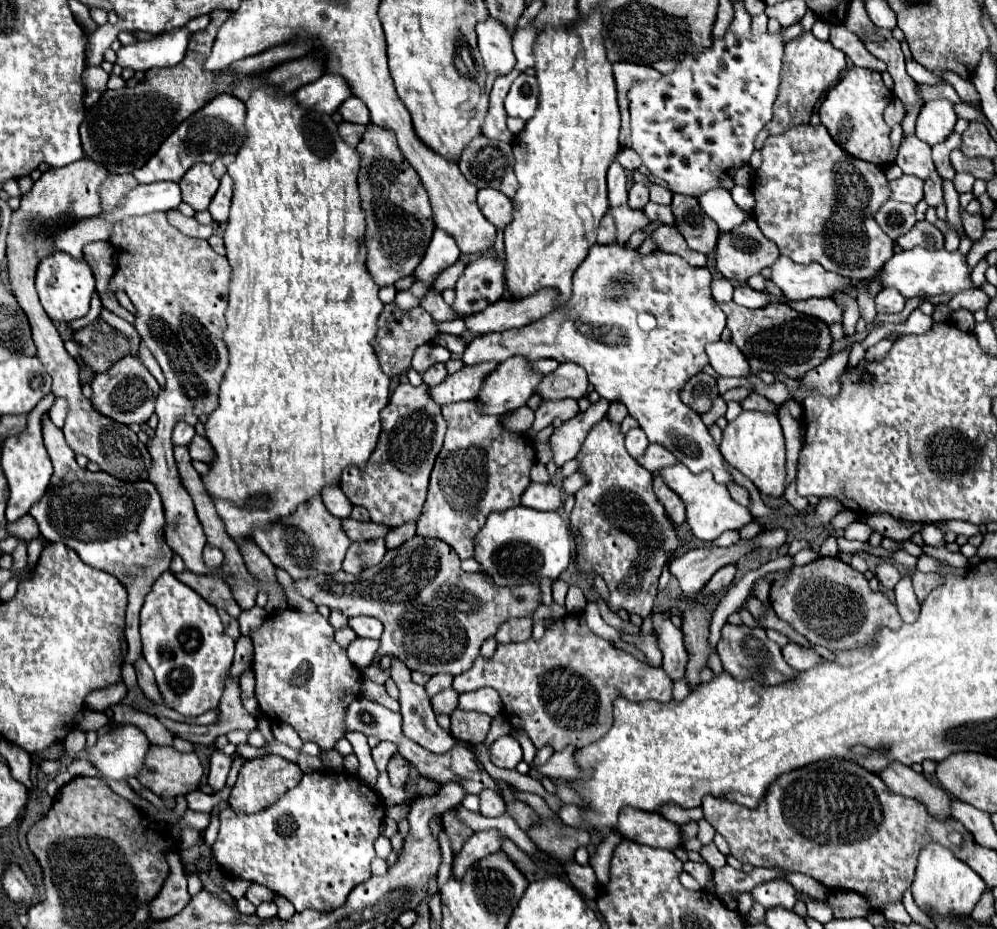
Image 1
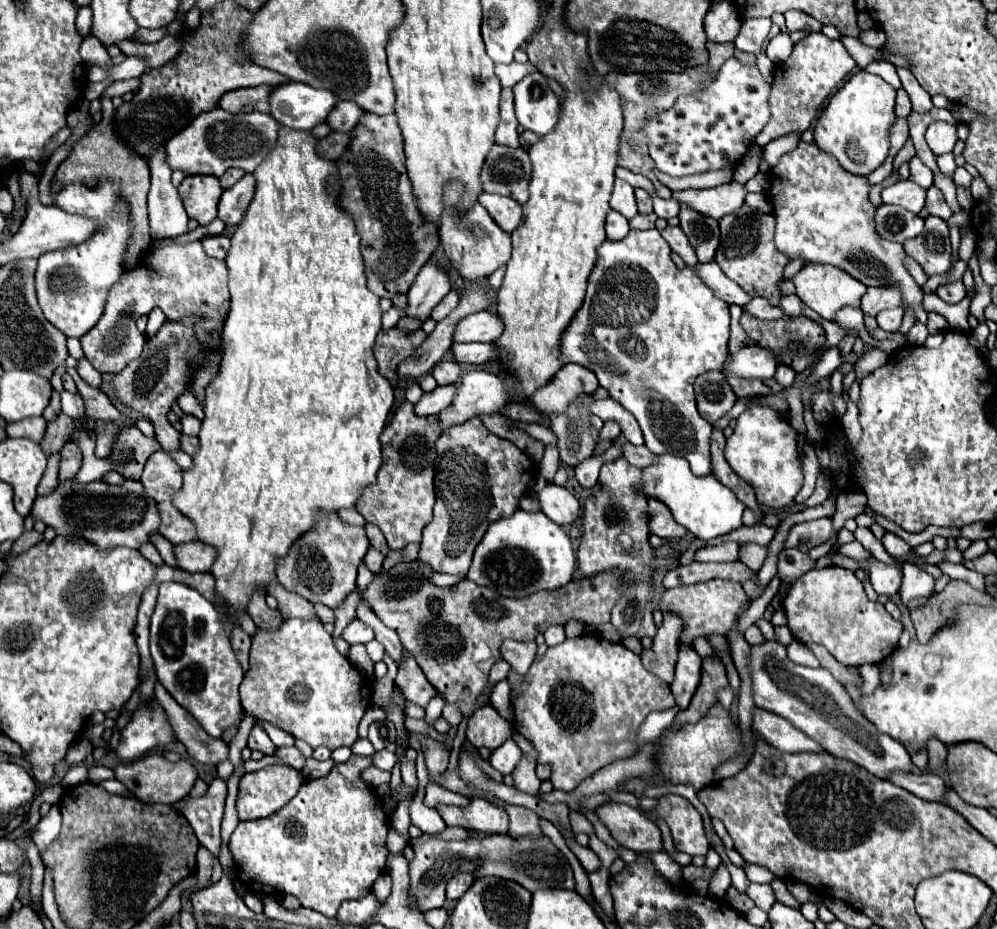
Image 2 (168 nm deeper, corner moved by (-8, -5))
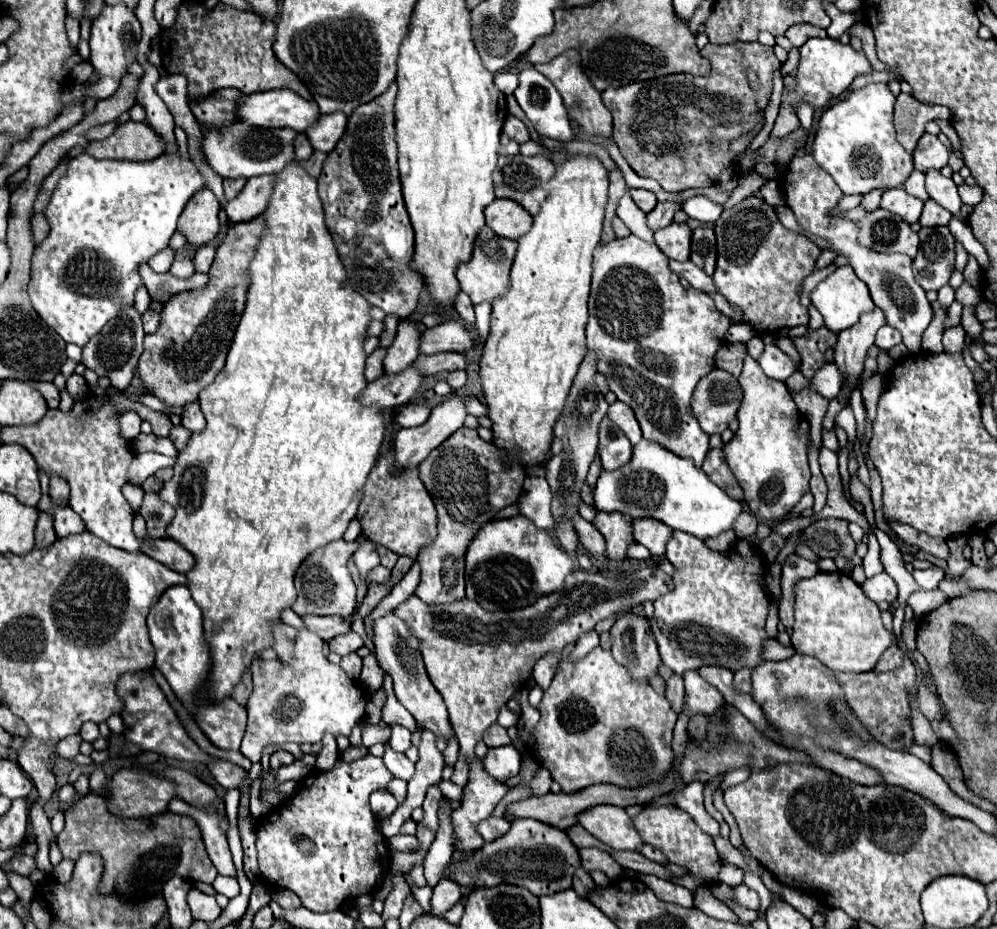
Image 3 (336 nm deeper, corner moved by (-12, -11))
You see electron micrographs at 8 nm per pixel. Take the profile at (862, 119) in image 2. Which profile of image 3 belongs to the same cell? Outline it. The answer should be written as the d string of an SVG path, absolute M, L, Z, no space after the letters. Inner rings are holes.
M867 84L849 92L847 98L823 112L811 154L845 194L867 194L873 188L895 188L911 174L913 160L895 138L895 100L897 98L887 84Z

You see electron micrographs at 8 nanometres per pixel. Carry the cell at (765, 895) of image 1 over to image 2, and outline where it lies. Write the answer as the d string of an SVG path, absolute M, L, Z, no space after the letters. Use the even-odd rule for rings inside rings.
M749 884L747 886L747 896L755 902L757 908L761 908L765 912L775 904L775 894L773 894L769 884Z

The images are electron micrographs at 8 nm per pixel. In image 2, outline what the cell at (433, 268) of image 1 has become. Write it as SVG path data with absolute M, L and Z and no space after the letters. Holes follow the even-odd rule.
M425 264L407 292L407 316L421 322L427 320L433 306L437 306L449 290L451 286L447 274L433 264Z

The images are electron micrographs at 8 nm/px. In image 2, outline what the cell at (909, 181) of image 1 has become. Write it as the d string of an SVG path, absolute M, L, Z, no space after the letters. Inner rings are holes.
M901 180L885 188L881 192L881 198L885 204L897 204L913 214L919 214L925 204L925 190L921 186L915 186L911 180Z

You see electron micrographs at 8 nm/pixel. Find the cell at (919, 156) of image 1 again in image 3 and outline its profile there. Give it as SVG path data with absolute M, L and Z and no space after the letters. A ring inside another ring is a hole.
M913 170L913 172L911 172L911 176L905 180L903 188L905 188L911 196L921 198L923 202L929 198L929 194L927 194L927 190L925 190L925 174L919 172L919 170Z

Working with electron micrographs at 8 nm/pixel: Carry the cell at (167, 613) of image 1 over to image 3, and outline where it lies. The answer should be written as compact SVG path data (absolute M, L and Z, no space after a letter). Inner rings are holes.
M187 586L167 588L159 598L159 602L149 612L147 628L151 644L155 648L155 666L167 678L177 698L185 700L197 726L217 748L239 750L247 726L247 712L231 696L223 698L221 702L215 702L207 696L207 682L211 676L213 662L209 654L209 644L203 634L203 612L195 604L189 588Z

